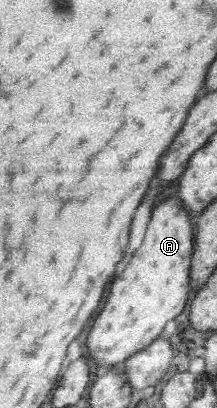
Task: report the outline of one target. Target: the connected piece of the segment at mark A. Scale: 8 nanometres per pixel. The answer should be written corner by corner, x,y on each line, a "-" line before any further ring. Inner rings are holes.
179,198
166,199
152,210
140,248
132,252
120,280
110,282
104,306
88,330
85,346
98,366
120,365
146,348
162,333
164,324
184,310
190,289
193,224

